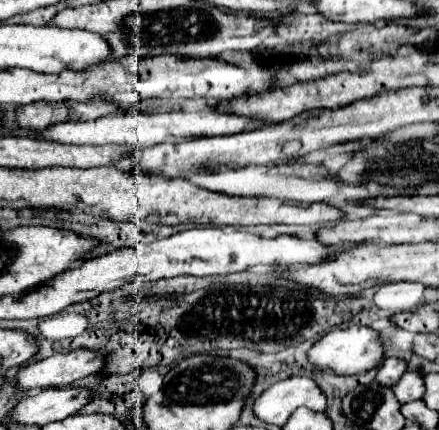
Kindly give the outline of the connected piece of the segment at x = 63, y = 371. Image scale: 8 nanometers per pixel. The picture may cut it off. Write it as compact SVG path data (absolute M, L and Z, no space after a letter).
M72 349L24 367L16 381L20 389L64 387L104 369L104 355L92 349Z

